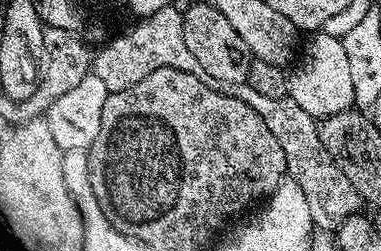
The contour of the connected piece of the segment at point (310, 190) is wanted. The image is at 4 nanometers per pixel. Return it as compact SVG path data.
M216 82L215 87L219 92L227 92L247 102L247 106L251 106L251 110L255 110L259 118L267 122L267 130L279 138L279 146L283 146L283 154L287 158L288 175L302 187L303 194L307 197L307 206L311 206L313 223L320 231L322 228L330 234L336 233L343 220L362 211L363 201L359 190L351 186L347 174L343 174L331 154L327 154L319 138L318 121L307 114L299 102L284 96L267 98L267 94L259 94L259 90L247 82Z

